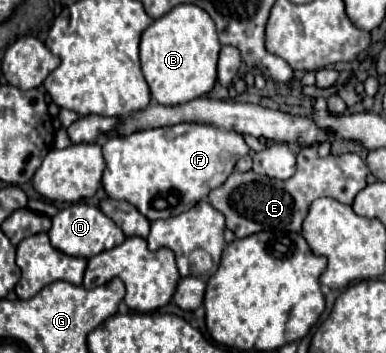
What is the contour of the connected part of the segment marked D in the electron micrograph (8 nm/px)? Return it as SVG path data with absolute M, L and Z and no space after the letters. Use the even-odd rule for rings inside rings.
M77 202L61 208L53 216L53 226L49 230L49 238L53 248L61 250L67 256L79 256L79 258L91 258L95 254L101 254L105 250L111 250L119 246L125 240L125 234L115 226L111 218L107 218L97 206Z

